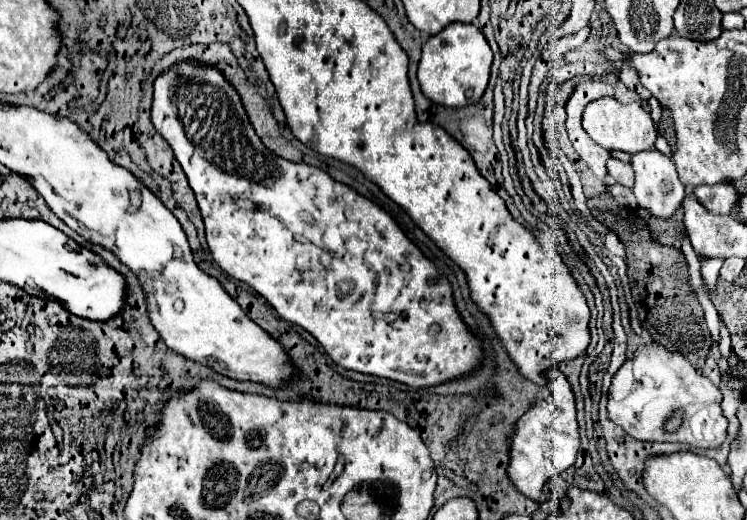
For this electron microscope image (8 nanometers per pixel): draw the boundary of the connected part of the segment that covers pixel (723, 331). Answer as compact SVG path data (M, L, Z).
M720 320L720 335L721 340L719 343L719 351L723 358L728 359L731 353L731 339L730 334L722 320Z

